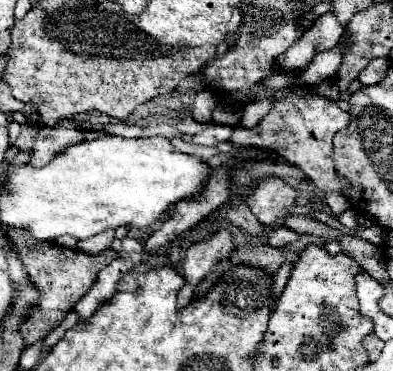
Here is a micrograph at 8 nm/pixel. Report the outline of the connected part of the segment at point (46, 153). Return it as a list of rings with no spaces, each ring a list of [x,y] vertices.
[[[62,118],[54,126],[44,126],[36,136],[30,164],[34,166],[48,164],[56,156],[56,152],[82,140],[84,140],[84,130],[72,118]]]

